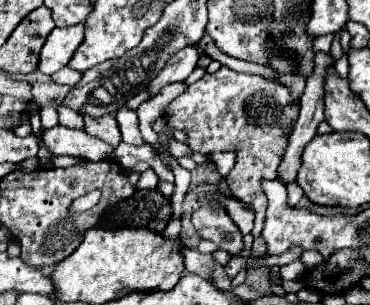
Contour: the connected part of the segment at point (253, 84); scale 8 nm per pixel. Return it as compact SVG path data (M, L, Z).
M225 65L213 75L205 73L199 79L199 83L189 85L189 89L181 97L171 101L165 109L169 125L177 131L189 133L187 145L193 151L197 153L237 151L235 169L231 169L227 185L237 199L249 203L255 211L255 227L251 231L255 243L251 255L263 255L267 251L265 243L261 243L261 231L267 209L261 179L277 177L277 167L287 147L289 127L297 119L297 113L299 105L293 103L287 87L273 81L253 81L249 75L235 73Z

